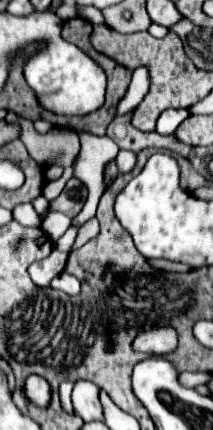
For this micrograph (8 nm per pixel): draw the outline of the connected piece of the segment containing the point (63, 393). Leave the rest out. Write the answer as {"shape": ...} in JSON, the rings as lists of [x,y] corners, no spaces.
{"shape":[[[65,380],[59,386],[61,406],[63,406],[63,410],[67,410],[67,412],[73,412],[73,406],[71,406],[71,392],[73,384],[73,382]]]}

